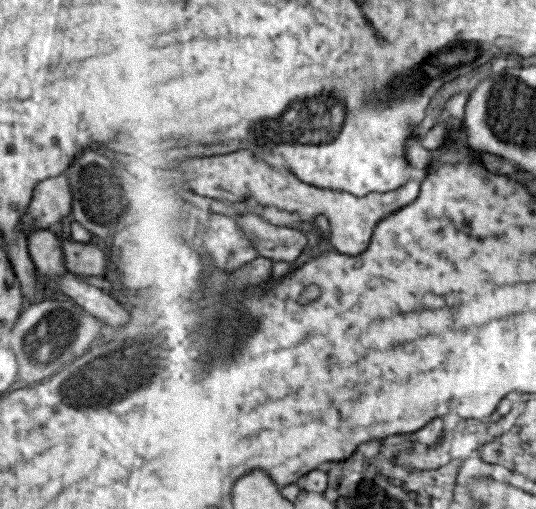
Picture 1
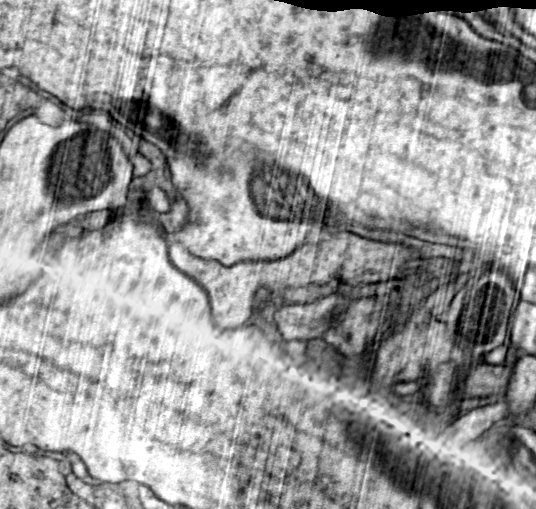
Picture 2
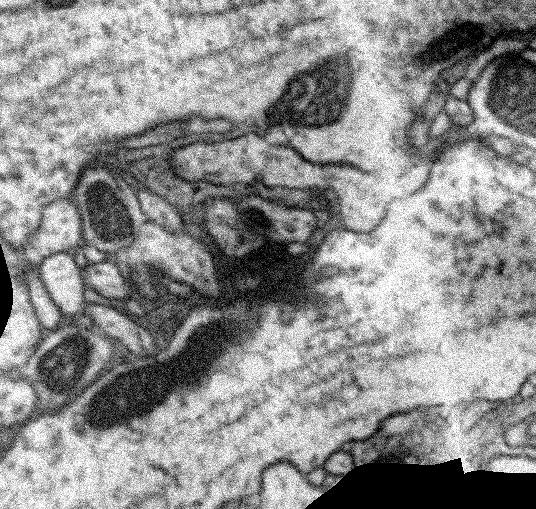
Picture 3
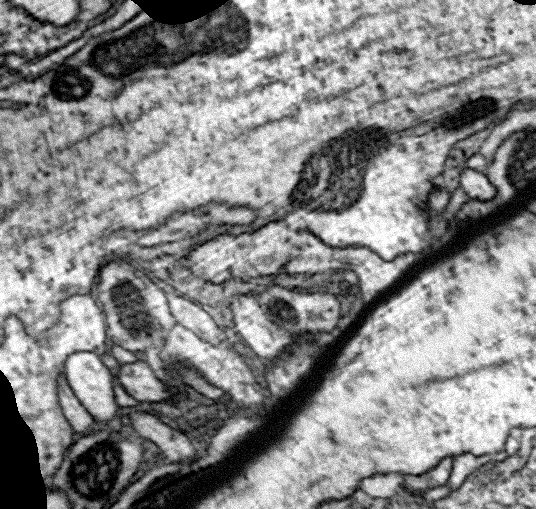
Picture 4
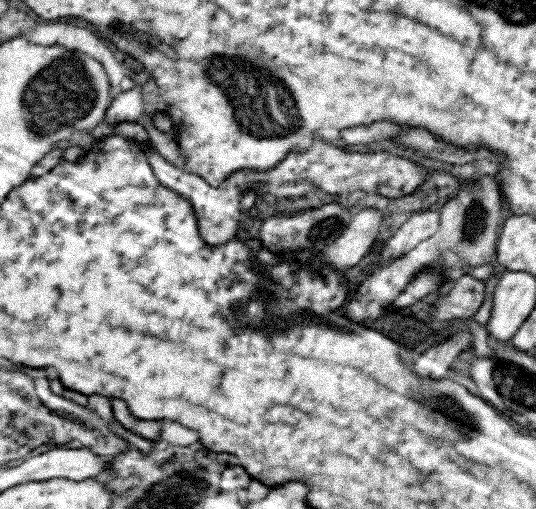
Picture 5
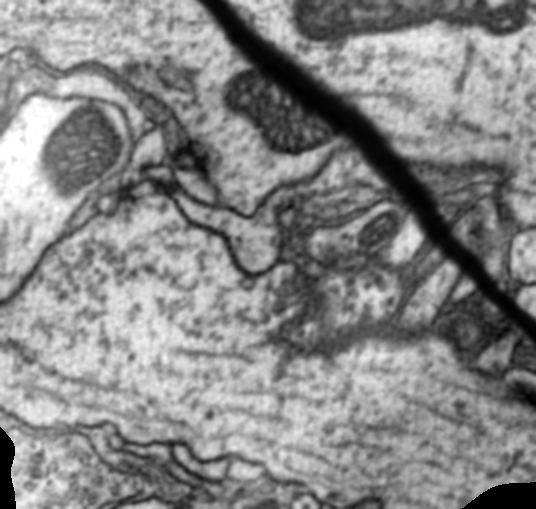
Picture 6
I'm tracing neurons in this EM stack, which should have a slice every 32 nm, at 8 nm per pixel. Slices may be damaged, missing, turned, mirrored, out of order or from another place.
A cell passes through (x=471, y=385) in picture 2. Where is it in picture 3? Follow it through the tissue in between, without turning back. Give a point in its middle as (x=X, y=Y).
(x=104, y=277)

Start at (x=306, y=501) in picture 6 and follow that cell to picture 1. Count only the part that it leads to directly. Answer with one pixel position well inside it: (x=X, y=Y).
(x=316, y=481)

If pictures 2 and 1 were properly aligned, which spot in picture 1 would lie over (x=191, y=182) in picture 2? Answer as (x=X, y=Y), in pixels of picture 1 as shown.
(x=404, y=116)

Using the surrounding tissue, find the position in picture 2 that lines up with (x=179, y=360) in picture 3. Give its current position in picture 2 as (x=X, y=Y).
(x=424, y=462)

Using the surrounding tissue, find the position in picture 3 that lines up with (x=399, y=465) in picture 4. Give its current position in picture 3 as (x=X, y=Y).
(x=418, y=400)

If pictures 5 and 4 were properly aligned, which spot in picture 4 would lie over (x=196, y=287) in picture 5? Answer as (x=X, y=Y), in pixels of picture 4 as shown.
(x=380, y=330)

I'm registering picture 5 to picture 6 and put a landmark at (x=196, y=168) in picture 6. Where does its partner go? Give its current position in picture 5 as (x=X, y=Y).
(x=170, y=131)

